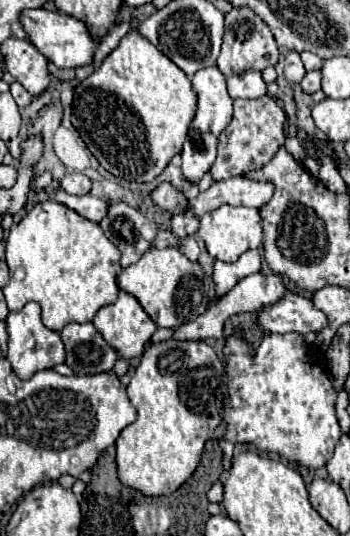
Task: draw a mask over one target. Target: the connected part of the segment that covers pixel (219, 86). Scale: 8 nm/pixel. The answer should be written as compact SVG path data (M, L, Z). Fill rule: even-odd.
M207 67L197 71L191 77L191 83L199 97L193 129L219 135L229 125L233 113L233 99L227 93L225 75L217 67Z

